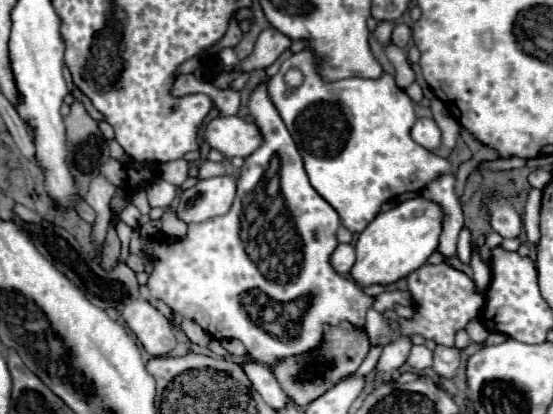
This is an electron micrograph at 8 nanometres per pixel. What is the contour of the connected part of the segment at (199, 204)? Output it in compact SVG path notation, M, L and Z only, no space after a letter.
M236 178L198 180L180 196L176 216L186 224L200 224L230 210L236 190Z

